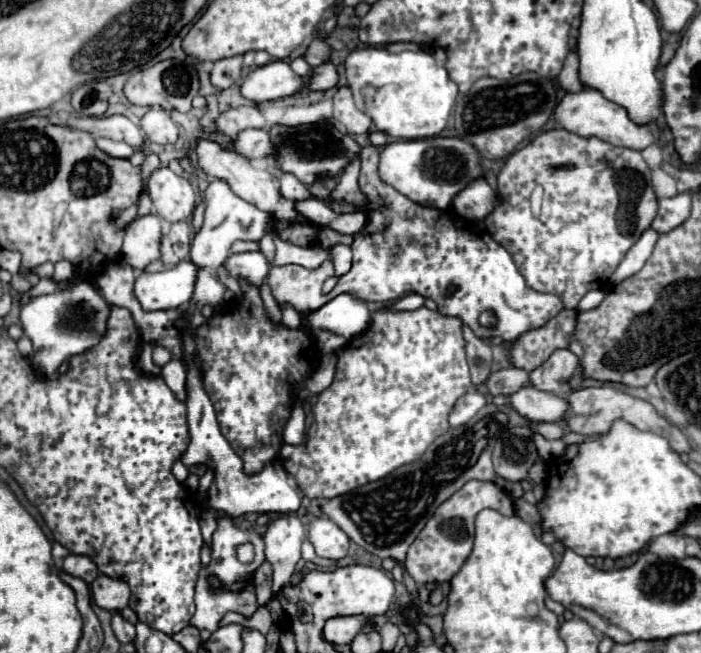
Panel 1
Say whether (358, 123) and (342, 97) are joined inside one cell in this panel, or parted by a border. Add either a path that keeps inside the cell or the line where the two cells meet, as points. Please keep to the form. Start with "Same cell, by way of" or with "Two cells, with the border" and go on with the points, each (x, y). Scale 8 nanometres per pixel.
Same cell, by way of (352, 110)

